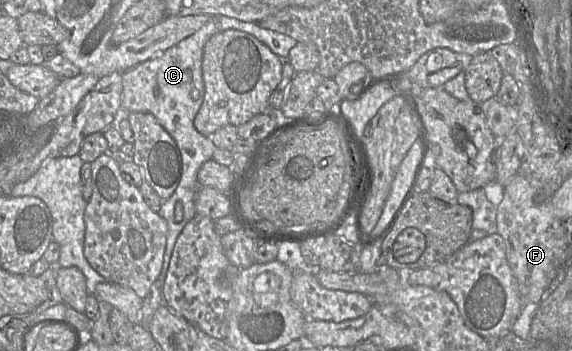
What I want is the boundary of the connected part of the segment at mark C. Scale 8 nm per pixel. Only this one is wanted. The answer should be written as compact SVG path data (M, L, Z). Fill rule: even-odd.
M215 16L194 34L183 39L163 53L123 73L121 107L128 113L148 112L153 114L161 126L174 139L182 157L182 173L179 184L171 197L166 201L162 201L162 205L158 211L158 214L168 225L164 261L158 277L163 304L163 285L176 240L185 225L197 214L195 197L200 188L197 181L198 171L205 162L213 159L213 153L217 148L211 137L202 135L194 126L194 119L205 95L205 85L202 75L203 49L205 43L212 35L228 29L239 30L253 35L259 41L266 44L281 59L288 59L290 50L297 44L297 41L292 37L262 28L257 23L244 22L227 16ZM178 201L181 201L183 204L183 218L179 222L175 221L174 218L175 205Z

